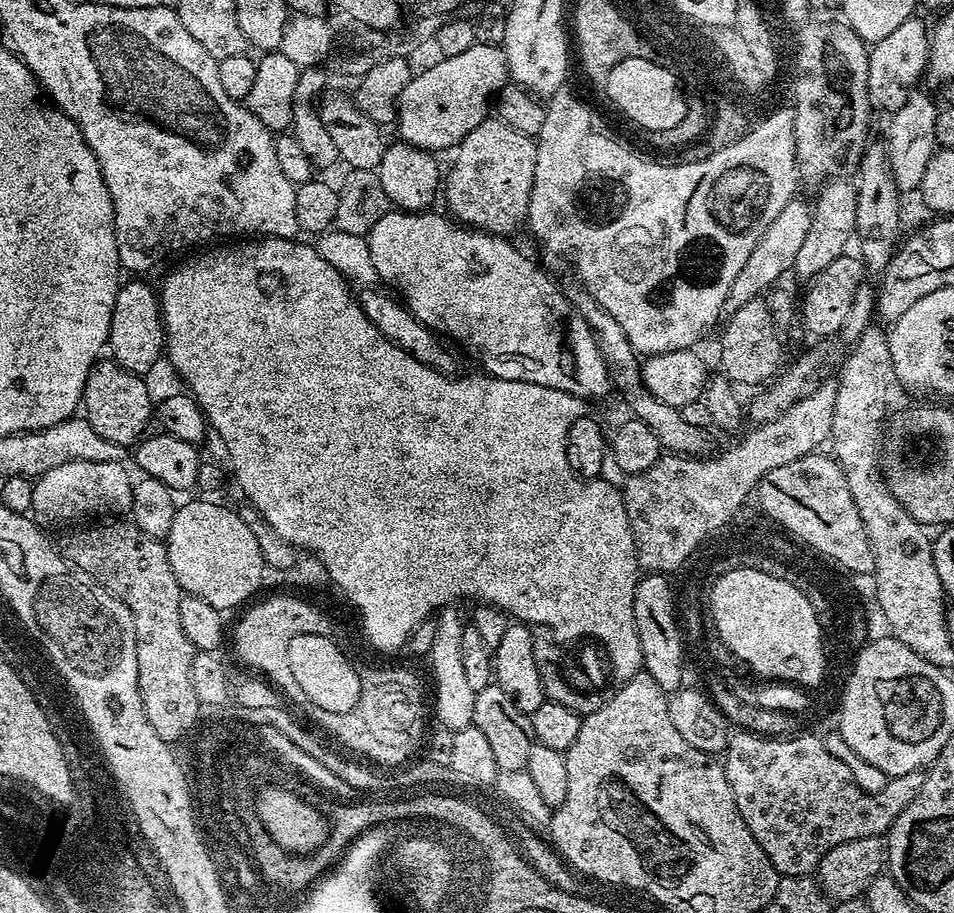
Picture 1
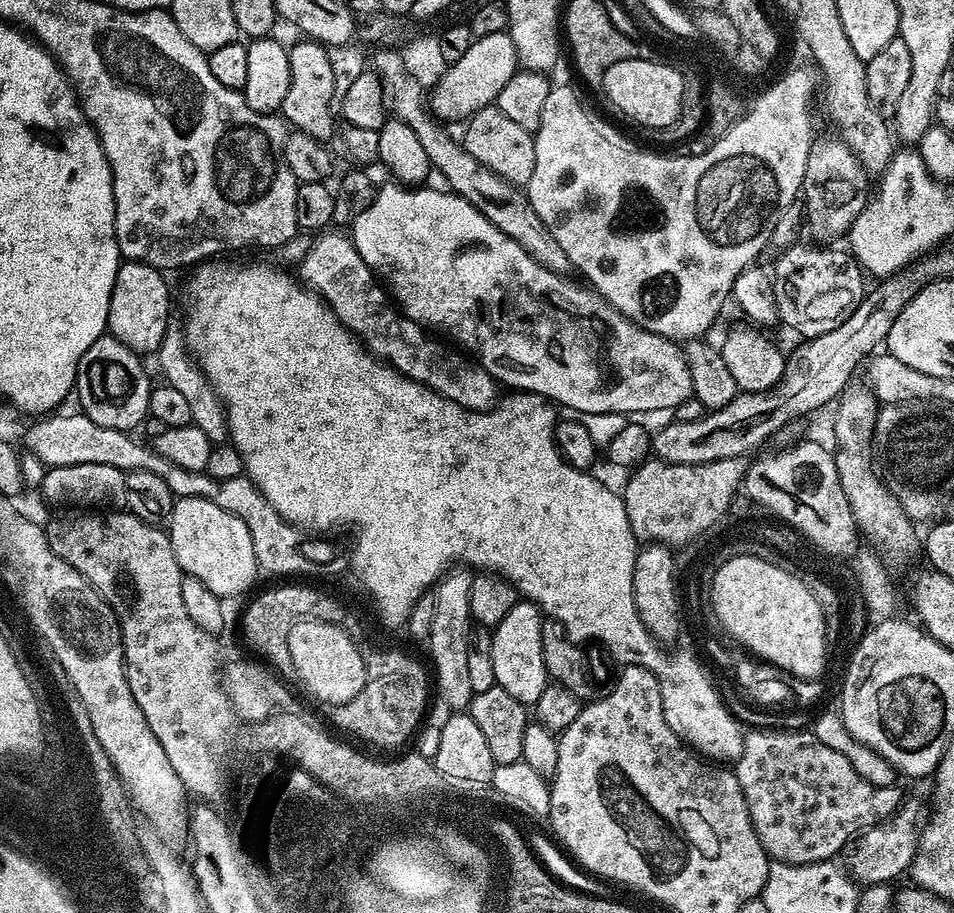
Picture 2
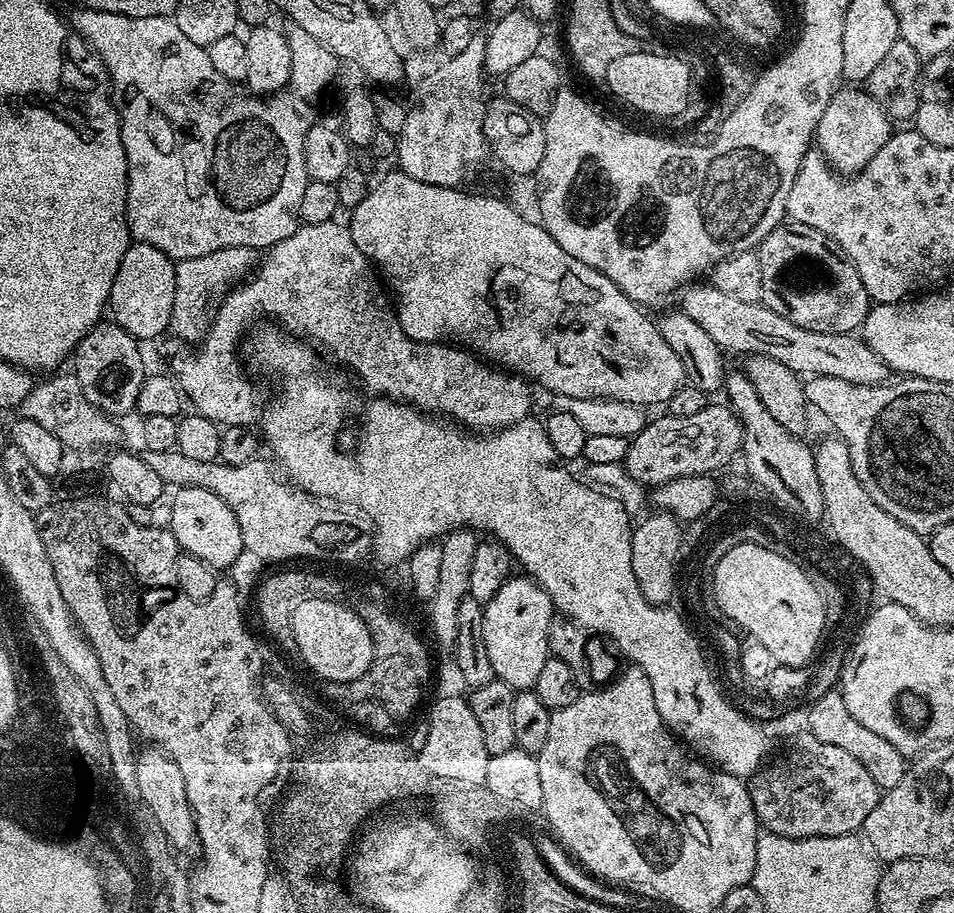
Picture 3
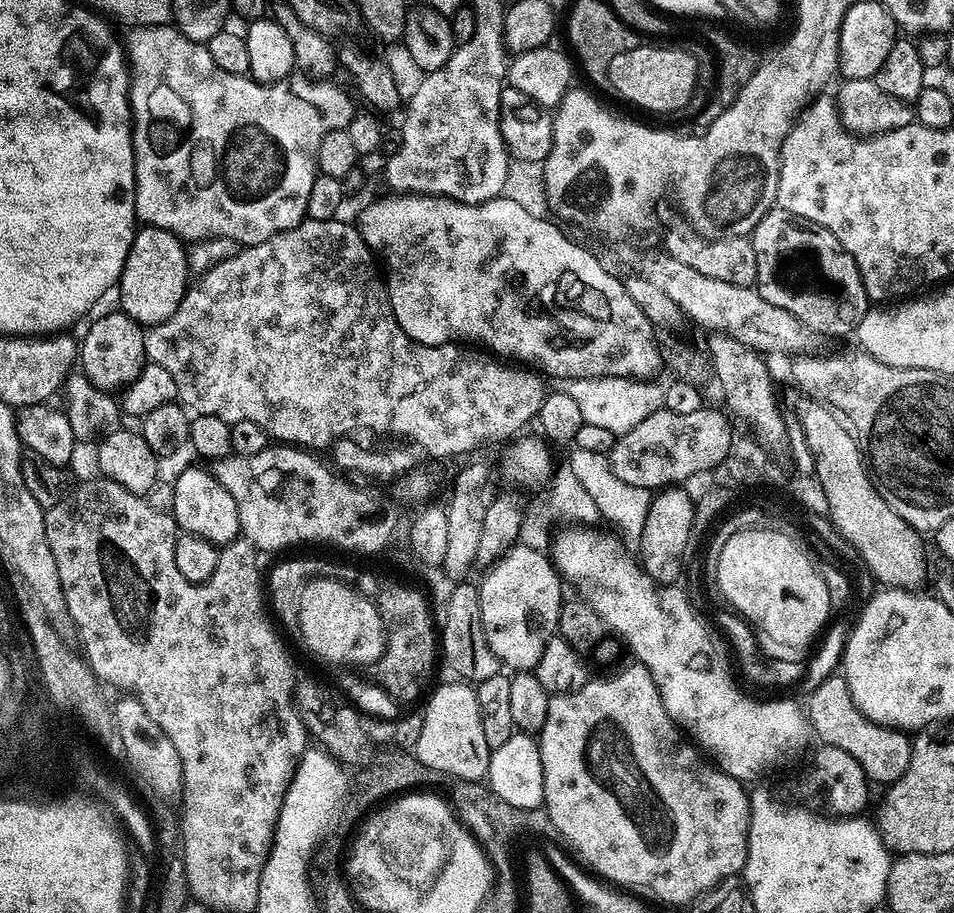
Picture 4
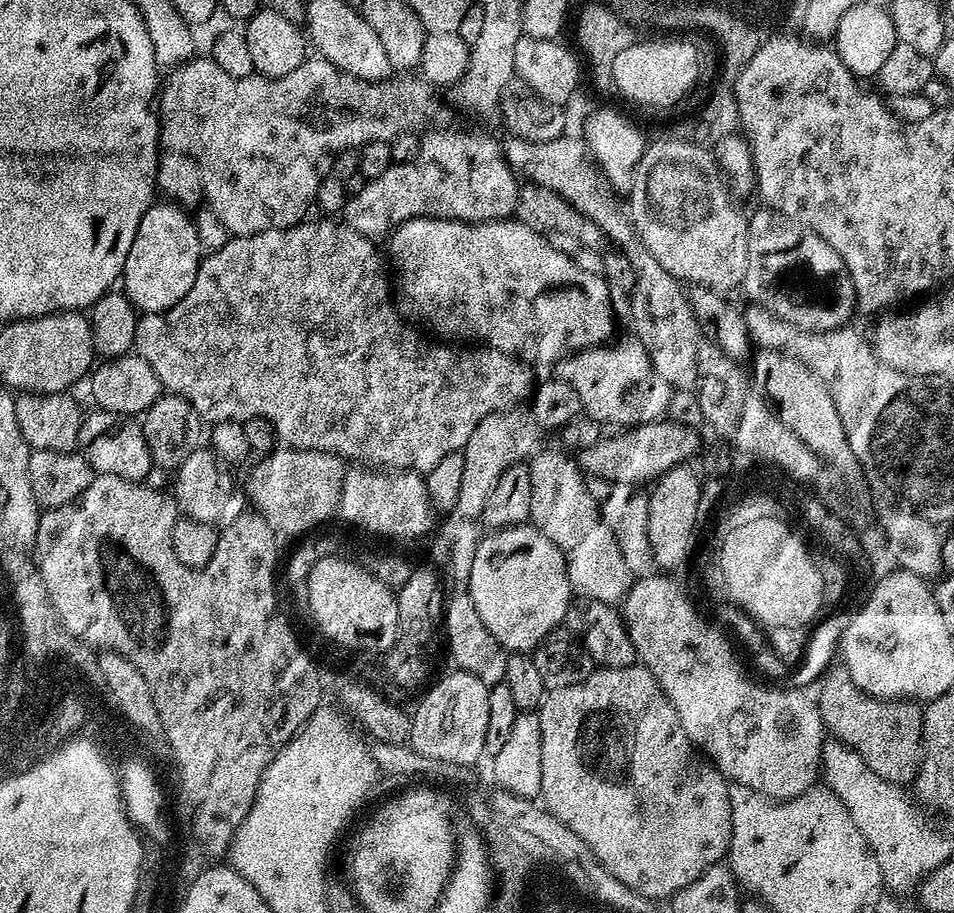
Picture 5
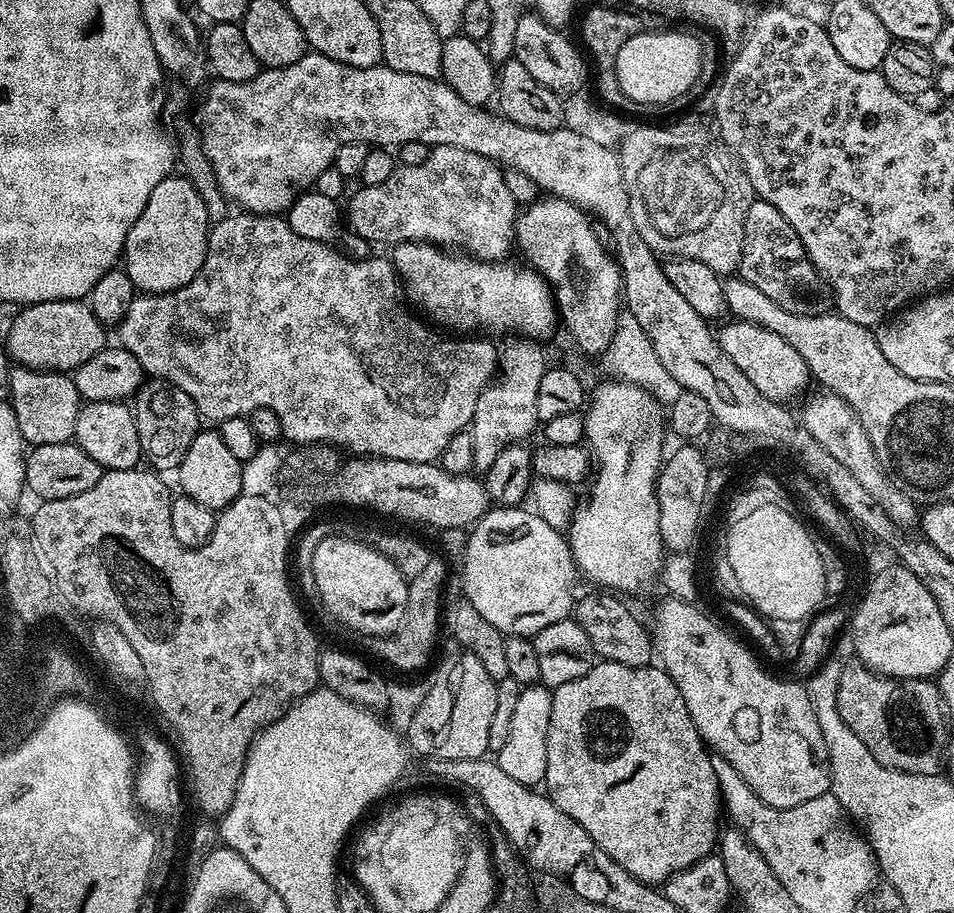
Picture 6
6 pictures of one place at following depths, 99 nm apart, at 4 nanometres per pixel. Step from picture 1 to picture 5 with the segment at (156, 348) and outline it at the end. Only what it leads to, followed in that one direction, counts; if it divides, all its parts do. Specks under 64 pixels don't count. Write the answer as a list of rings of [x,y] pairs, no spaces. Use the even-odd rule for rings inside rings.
[[[154,202],[142,214],[142,222],[138,222],[138,230],[134,234],[134,242],[130,242],[130,254],[126,254],[122,273],[122,291],[127,296],[137,313],[165,312],[170,310],[186,294],[190,294],[190,286],[194,286],[194,278],[198,278],[202,249],[199,246],[198,230],[195,219],[181,205],[175,202]]]

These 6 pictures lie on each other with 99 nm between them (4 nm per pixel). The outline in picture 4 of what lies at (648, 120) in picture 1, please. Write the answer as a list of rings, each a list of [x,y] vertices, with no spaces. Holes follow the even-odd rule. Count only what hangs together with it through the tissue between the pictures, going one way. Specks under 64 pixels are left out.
[[[637,46],[634,50],[626,50],[626,54],[617,54],[610,61],[608,71],[608,88],[616,91],[624,100],[629,100],[636,108],[645,108],[648,112],[674,112],[680,114],[690,96],[695,94],[696,60],[691,51],[680,48],[644,48]]]

